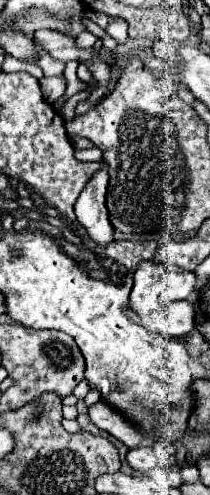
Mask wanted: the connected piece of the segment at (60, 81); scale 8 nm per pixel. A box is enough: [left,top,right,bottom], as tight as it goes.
[40,76,66,102]

